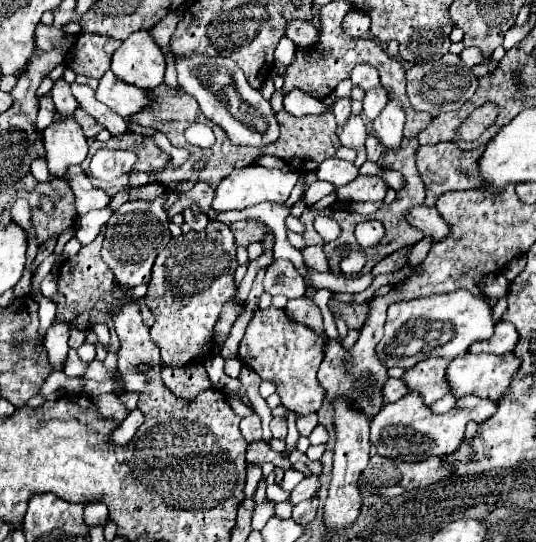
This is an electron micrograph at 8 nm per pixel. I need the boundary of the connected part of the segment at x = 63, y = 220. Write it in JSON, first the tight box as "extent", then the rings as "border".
{"extent":[34,176,78,244],"border":[[[50,176],[48,188],[38,188],[38,200],[44,198],[44,196],[52,198],[54,210],[52,210],[52,214],[46,214],[38,206],[36,224],[34,224],[38,244],[44,244],[50,238],[50,234],[52,236],[54,234],[62,234],[78,218],[78,214],[74,212],[74,194],[68,190],[66,182],[56,180],[56,178]]]}

